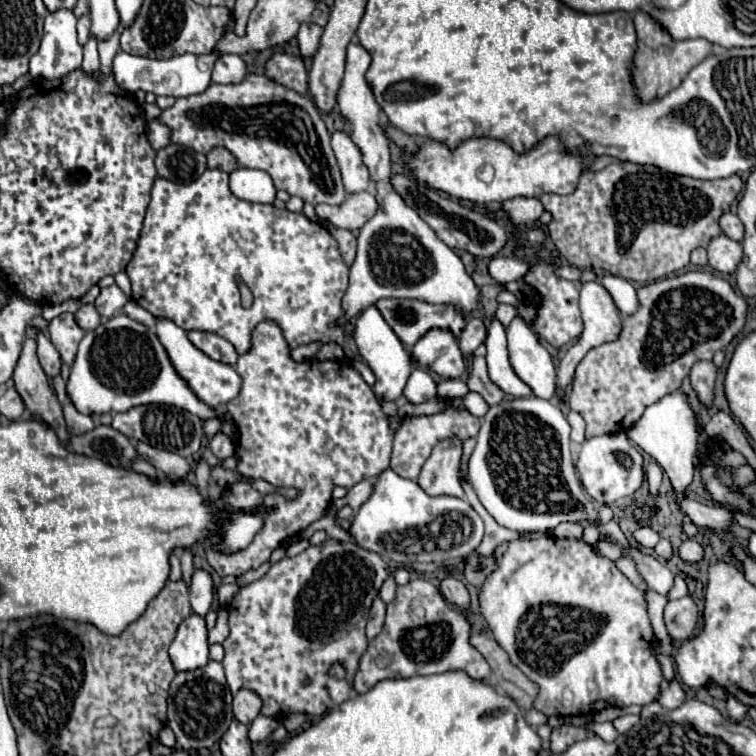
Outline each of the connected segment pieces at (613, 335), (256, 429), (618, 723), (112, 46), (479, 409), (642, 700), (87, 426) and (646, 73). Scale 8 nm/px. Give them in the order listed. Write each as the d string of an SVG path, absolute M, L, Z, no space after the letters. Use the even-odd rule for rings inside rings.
M585 282L581 286L581 300L579 300L579 306L581 306L581 318L583 318L583 334L579 336L579 340L567 350L567 354L559 360L559 370L557 370L557 384L561 390L567 388L567 384L571 382L573 374L575 374L575 368L577 364L585 358L585 354L595 348L595 346L601 346L605 342L613 342L617 340L617 336L621 336L621 312L617 310L611 294L599 284L599 282Z
M271 320L261 322L253 332L253 348L249 354L239 356L235 370L239 372L243 386L241 392L227 404L225 418L233 422L239 430L239 446L235 450L237 458L237 472L245 478L257 480L263 478L277 488L295 488L297 496L287 500L277 492L261 494L249 482L235 482L225 488L217 510L231 510L231 512L263 512L263 528L257 532L253 542L245 550L237 552L221 552L215 546L223 540L221 532L209 532L205 538L205 554L211 568L219 576L241 576L253 568L259 568L263 562L269 560L271 552L279 548L287 538L301 534L307 526L315 520L321 520L325 512L329 512L329 504L333 502L333 488L345 486L351 488L353 484L361 482L363 478L377 478L385 468L389 468L391 456L391 442L393 430L389 428L389 420L381 410L379 400L375 398L373 390L365 384L361 374L349 366L339 362L293 362L289 358L289 348L283 338L279 326Z
M623 714L623 716L617 716L615 720L613 720L613 726L615 726L615 730L619 732L619 734L623 734L623 732L627 732L633 724L637 724L639 722L639 716L633 716L633 714Z
M115 32L113 36L109 36L109 40L101 40L99 42L99 56L101 56L101 72L109 74L111 68L111 60L113 56L119 52L119 32Z
M469 392L467 396L463 396L463 404L465 404L465 408L467 408L473 416L477 416L477 418L483 418L485 412L489 410L487 402L485 402L479 394L475 394L475 392Z
M543 538L543 540L513 540L509 542L509 550L497 558L497 568L489 574L489 580L485 580L485 584L479 590L479 608L483 618L487 620L497 644L501 644L501 648L505 648L505 652L509 654L509 660L513 660L513 664L525 672L525 676L529 676L529 680L533 680L539 686L537 692L537 700L533 702L533 708L543 712L545 716L571 716L571 714L595 714L595 710L609 706L609 704L619 704L621 708L637 704L637 706L645 706L653 700L657 700L659 696L659 684L663 680L659 662L653 656L653 628L651 622L647 618L647 608L645 608L645 598L643 592L639 592L613 564L613 560L597 556L597 552L579 540L559 540L559 538Z
M71 402L63 406L63 414L65 414L67 428L69 428L69 434L71 434L71 436L79 436L79 434L85 434L85 432L89 432L89 430L95 428L93 418L87 416L87 414L77 412Z
M637 12L633 16L635 30L637 30L637 42L639 52L633 60L633 82L637 86L637 92L641 100L657 100L665 96L669 90L677 88L681 80L687 76L691 68L695 68L701 60L705 60L709 54L713 54L713 44L707 40L673 40L671 34L647 12Z

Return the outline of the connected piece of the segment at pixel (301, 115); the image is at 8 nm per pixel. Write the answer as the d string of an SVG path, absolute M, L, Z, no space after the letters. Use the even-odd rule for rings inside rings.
M249 74L241 84L211 84L201 94L177 98L171 108L163 110L159 120L173 130L171 140L175 144L193 148L195 152L203 154L207 154L213 146L225 146L239 160L241 166L267 172L273 178L277 190L287 190L291 196L299 196L313 206L321 202L341 204L347 198L339 166L331 150L331 134L327 132L327 126L317 106L309 96L293 92L285 86L273 86L273 80L269 80L267 76Z

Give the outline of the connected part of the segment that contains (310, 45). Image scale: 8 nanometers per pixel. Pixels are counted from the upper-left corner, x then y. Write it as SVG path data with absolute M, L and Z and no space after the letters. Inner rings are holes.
M301 24L299 28L299 34L297 34L297 40L301 42L299 50L303 56L313 56L319 48L319 40L321 40L321 34L323 30L317 26L317 24Z

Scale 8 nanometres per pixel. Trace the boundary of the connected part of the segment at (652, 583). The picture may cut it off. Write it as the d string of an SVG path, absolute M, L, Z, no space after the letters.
M629 546L627 550L621 550L623 556L631 558L637 566L637 572L641 574L641 578L645 580L645 584L659 594L667 594L673 586L673 574L669 572L665 562L659 562L653 556L643 554L641 550L637 550L635 546Z

